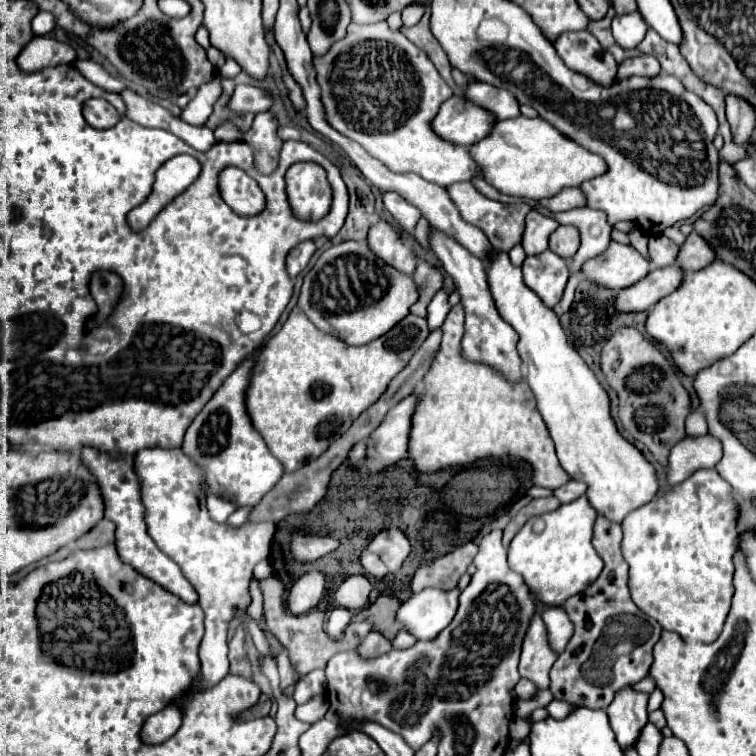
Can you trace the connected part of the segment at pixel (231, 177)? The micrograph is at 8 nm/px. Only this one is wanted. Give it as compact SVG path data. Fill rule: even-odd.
M236 167L220 173L220 195L240 217L256 217L266 209L266 197L258 183Z

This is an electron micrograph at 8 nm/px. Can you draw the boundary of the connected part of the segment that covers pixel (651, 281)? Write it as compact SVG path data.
M678 265L652 269L642 281L638 281L638 285L632 285L630 289L618 289L614 307L620 313L648 311L680 285L682 275L684 271L680 271Z

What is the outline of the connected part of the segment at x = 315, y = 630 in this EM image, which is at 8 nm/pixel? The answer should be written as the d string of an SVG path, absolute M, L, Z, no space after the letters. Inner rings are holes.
M270 577L270 579L262 579L258 581L260 591L262 591L262 599L264 599L264 617L266 617L266 627L268 631L282 643L282 647L288 651L290 663L296 669L296 673L300 677L304 677L308 671L312 669L324 669L328 659L334 657L338 651L350 651L356 649L356 645L366 637L366 633L372 629L372 625L366 625L366 629L350 629L350 625L344 629L344 635L340 637L340 641L330 639L328 633L324 631L324 613L304 613L304 615L288 615L282 607L282 595L284 595L284 585Z

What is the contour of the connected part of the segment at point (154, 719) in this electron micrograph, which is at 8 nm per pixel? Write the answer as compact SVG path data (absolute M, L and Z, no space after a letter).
M170 705L158 713L154 713L142 727L142 741L144 743L164 743L180 729L182 725L182 707Z

